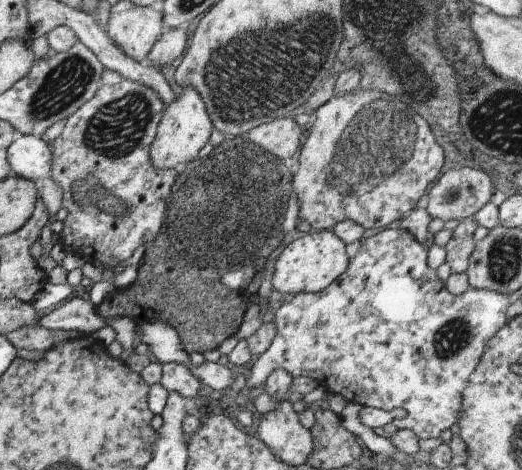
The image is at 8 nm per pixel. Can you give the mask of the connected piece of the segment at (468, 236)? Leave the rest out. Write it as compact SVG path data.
M467 218L452 231L452 237L445 246L447 251L446 262L452 274L462 274L467 271L470 264L470 255L476 246L473 233L477 229L475 218Z

